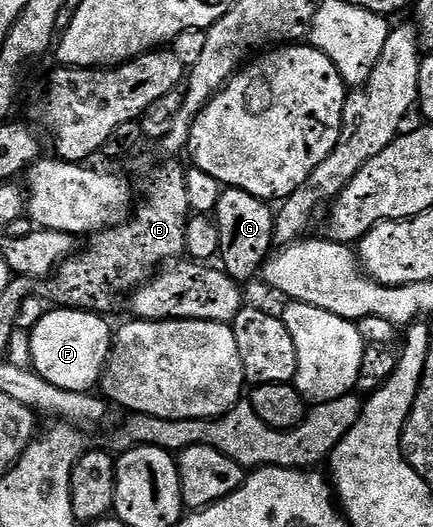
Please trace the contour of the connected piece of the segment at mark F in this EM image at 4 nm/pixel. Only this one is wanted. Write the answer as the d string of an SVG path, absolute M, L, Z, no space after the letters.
M55 307L54 312L46 312L30 333L30 364L39 376L60 390L90 392L102 382L102 371L110 360L112 324L105 315L84 312L80 308Z

